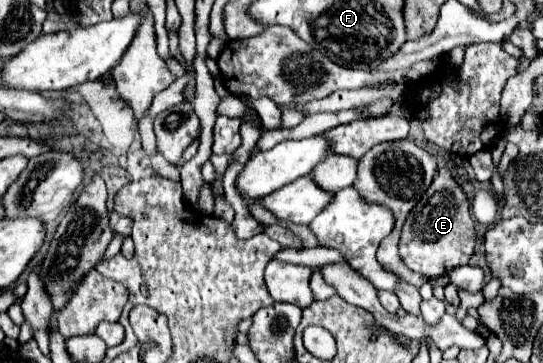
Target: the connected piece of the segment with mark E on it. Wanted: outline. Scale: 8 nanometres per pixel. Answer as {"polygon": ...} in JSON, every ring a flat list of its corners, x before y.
{"polygon":[[438,169,432,185,410,211,400,239,400,257,412,269,426,277,446,275,454,267,468,265,474,253,476,231,468,211,468,197,446,169]]}

